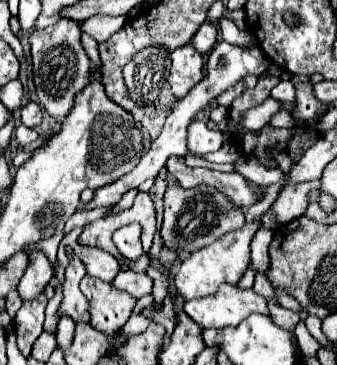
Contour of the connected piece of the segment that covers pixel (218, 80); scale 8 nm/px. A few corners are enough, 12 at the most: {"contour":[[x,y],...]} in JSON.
{"contour":[[218,41],[206,75],[172,107],[150,151],[84,209],[110,207],[170,155],[186,155],[186,129],[220,93],[272,61],[260,47]]}

